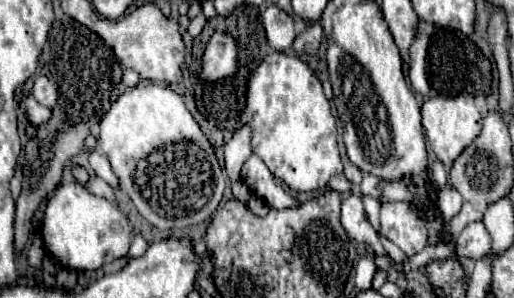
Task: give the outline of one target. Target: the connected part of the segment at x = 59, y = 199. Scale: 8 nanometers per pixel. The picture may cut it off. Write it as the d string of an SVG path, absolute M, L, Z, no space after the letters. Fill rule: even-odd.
M60 183L48 197L44 211L42 239L46 249L64 265L76 271L94 271L128 253L132 227L116 203L92 195L80 183Z

